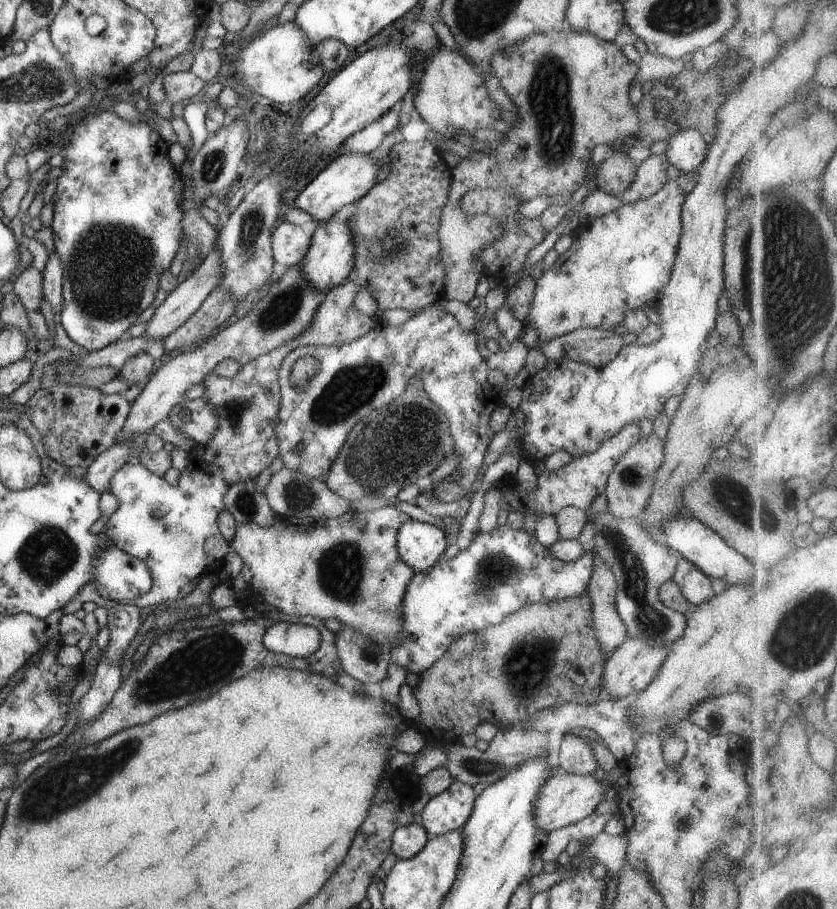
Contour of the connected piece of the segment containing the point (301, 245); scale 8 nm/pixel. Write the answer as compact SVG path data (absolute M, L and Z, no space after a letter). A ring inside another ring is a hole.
M283 221L271 234L273 259L286 268L296 267L308 252L312 231Z

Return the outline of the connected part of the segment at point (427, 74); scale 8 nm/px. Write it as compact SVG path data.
M440 46L436 52L426 60L426 68L418 84L418 93L413 99L414 108L418 116L427 122L429 128L439 132L442 136L454 139L452 130L466 130L473 134L478 128L492 128L496 120L501 119L499 106L490 99L487 93L483 76L474 68L473 64L466 60L460 53L445 46Z

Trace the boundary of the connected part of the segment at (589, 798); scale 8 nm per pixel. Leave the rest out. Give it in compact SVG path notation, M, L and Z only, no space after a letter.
M559 771L539 788L534 801L534 822L538 828L547 833L574 824L595 812L606 790L593 775L575 775Z

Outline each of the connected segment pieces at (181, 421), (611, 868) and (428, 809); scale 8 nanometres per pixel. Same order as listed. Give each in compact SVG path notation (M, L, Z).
M206 399L182 400L174 405L168 415L174 428L186 438L205 445L218 428L218 419Z
M602 831L587 846L589 857L599 861L613 879L617 878L626 864L627 838L625 833L611 835Z
M449 781L444 792L433 796L418 817L430 838L461 829L470 818L476 800L474 789L462 781Z

